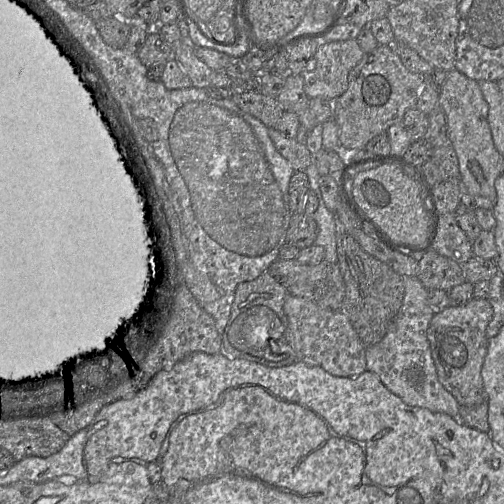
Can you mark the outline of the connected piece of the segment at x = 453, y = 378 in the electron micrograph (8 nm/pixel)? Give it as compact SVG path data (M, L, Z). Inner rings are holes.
M472 298L460 306L449 305L434 314L427 330L433 362L442 386L462 406L478 406L486 400L481 371L489 338L486 329L493 317L487 298Z

